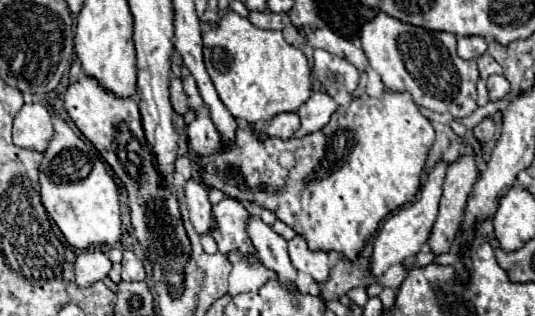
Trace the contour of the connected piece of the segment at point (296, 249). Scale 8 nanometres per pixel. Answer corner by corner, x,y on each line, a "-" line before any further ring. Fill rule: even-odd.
295,236
289,242
289,258
291,264
299,270
309,274
315,282
327,282
329,280
329,266
327,266
327,254
325,252
311,252
305,246
305,240
301,236

